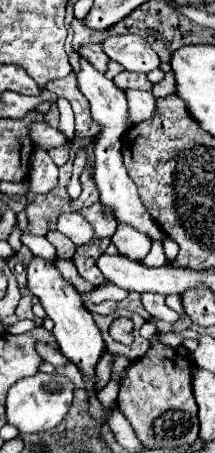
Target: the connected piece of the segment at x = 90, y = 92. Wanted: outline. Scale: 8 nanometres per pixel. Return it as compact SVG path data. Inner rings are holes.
M79 56L79 72L77 72L77 86L83 92L83 96L89 100L91 104L91 116L95 122L101 124L101 134L95 138L95 184L97 190L101 194L101 202L111 208L113 216L123 222L123 224L131 224L131 228L137 228L139 232L143 232L145 236L149 236L151 242L163 242L165 234L163 230L155 224L155 220L151 220L151 216L147 214L147 210L143 208L139 194L137 194L137 186L133 184L133 180L127 176L127 170L123 166L123 156L121 156L121 136L125 134L125 120L127 120L127 98L125 98L125 90L117 88L111 80L105 78L105 74L97 72L91 64L87 64L87 60L83 60Z

